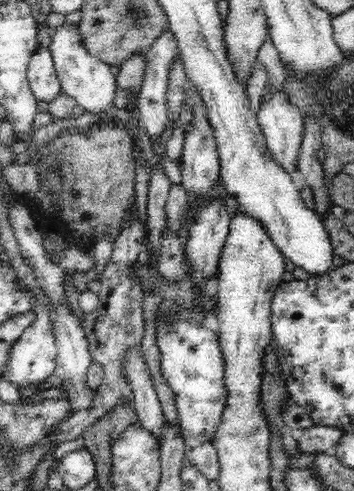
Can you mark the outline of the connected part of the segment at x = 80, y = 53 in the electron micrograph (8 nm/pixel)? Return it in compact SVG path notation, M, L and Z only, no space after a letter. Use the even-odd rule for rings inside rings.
M64 23L53 32L49 47L54 67L62 86L62 92L77 102L77 107L96 115L109 115L116 109L116 77L111 73L111 65L91 56L83 47L79 26Z

